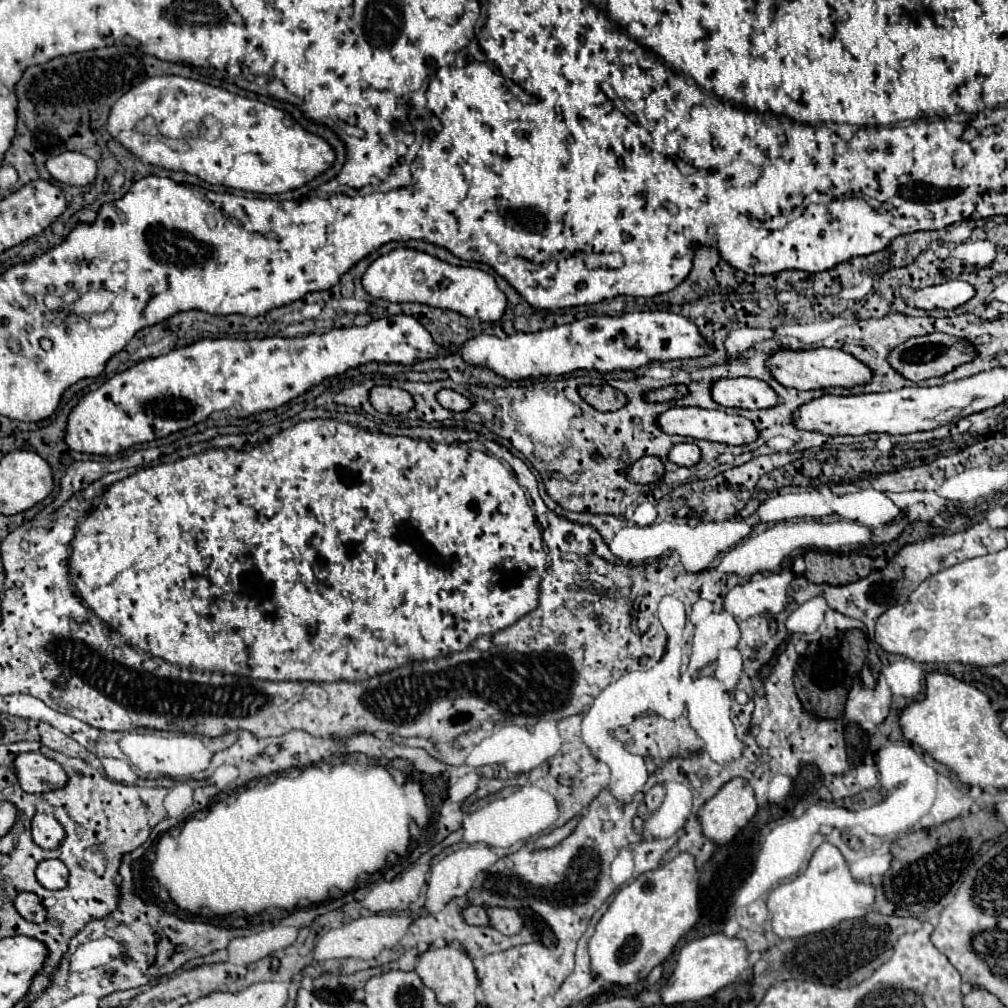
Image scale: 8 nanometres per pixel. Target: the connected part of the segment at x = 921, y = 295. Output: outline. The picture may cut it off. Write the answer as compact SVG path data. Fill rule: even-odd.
M946 282L940 286L930 286L924 290L914 292L906 304L910 306L918 306L924 310L932 310L932 308L956 308L964 302L968 302L974 296L974 288L968 282Z

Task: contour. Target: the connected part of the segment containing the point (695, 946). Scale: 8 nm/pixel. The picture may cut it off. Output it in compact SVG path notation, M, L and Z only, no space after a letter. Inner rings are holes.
M722 932L690 940L678 954L676 968L668 978L666 990L662 990L664 1004L676 1002L694 1002L706 996L716 994L720 988L732 984L744 970L748 970L748 948L742 938L730 938Z

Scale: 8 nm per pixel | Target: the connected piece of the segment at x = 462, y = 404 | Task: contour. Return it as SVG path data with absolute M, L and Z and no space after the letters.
M442 388L442 390L436 394L436 400L438 400L444 408L448 408L448 410L452 410L452 412L462 412L462 410L468 410L468 408L470 408L470 400L468 400L466 396L462 396L462 394L456 392L456 390L448 390L448 388Z

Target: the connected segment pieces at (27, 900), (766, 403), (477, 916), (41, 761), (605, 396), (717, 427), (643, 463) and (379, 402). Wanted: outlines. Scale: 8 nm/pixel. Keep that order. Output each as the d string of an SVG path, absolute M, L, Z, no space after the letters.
M20 892L14 900L14 908L28 922L44 922L46 920L46 908L42 906L40 898L32 892Z
M720 378L712 382L712 400L726 408L770 408L778 402L776 392L756 378Z
M468 906L462 910L462 916L468 924L476 924L476 926L486 926L488 924L488 914L482 906Z
M22 752L14 758L14 774L24 792L40 794L64 786L66 772L54 760L38 752Z
M604 384L604 386L580 386L578 394L582 396L584 402L588 402L590 406L594 406L596 410L602 410L602 412L608 412L608 410L612 412L612 410L618 410L626 404L626 396L608 384Z
M676 406L668 408L656 418L656 424L666 432L666 434L680 434L696 440L710 440L710 442L724 442L724 444L734 444L742 446L758 438L758 432L754 424L742 416L732 416L720 410L706 410L706 408L694 408L694 406Z
M644 456L644 458L636 460L626 472L626 478L636 484L652 484L652 482L660 480L662 476L664 476L664 466L662 466L660 458L656 458L656 456Z
M374 386L370 390L370 404L378 412L390 412L390 414L402 414L408 412L414 406L414 400L410 394L402 388L392 386Z

